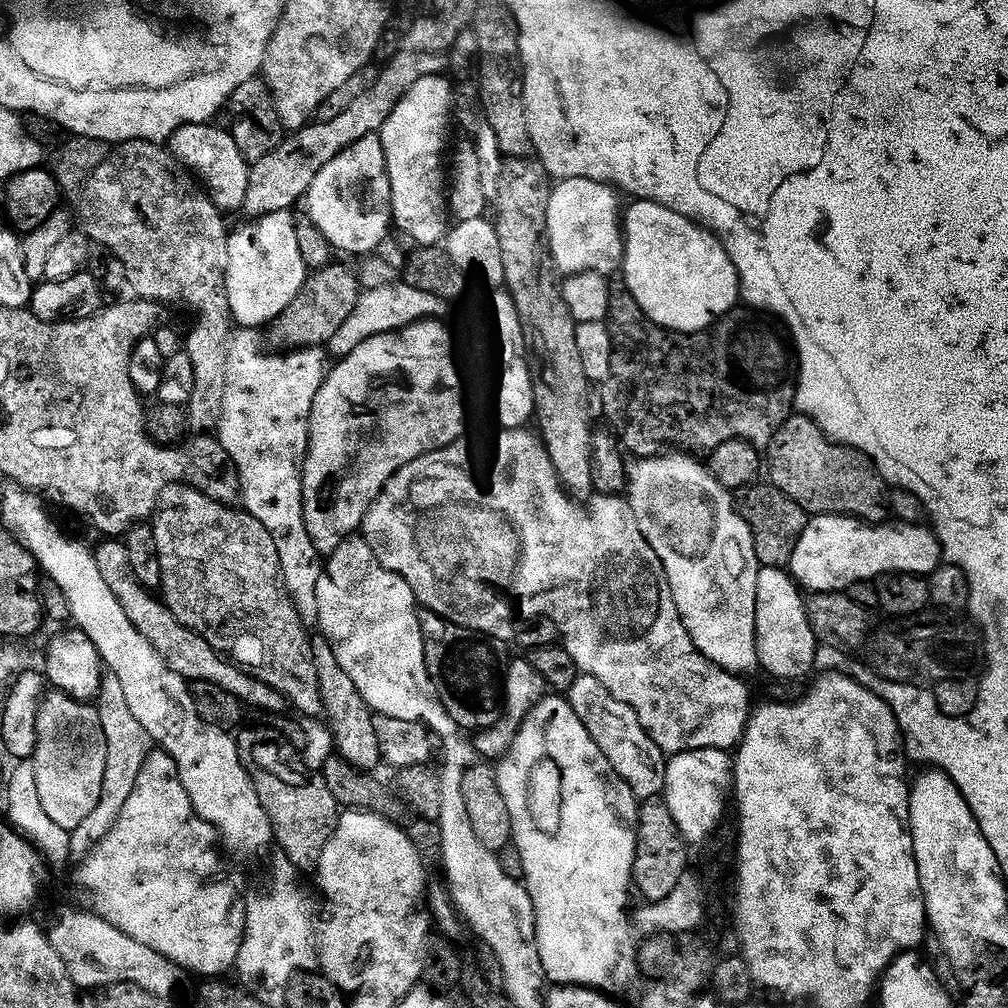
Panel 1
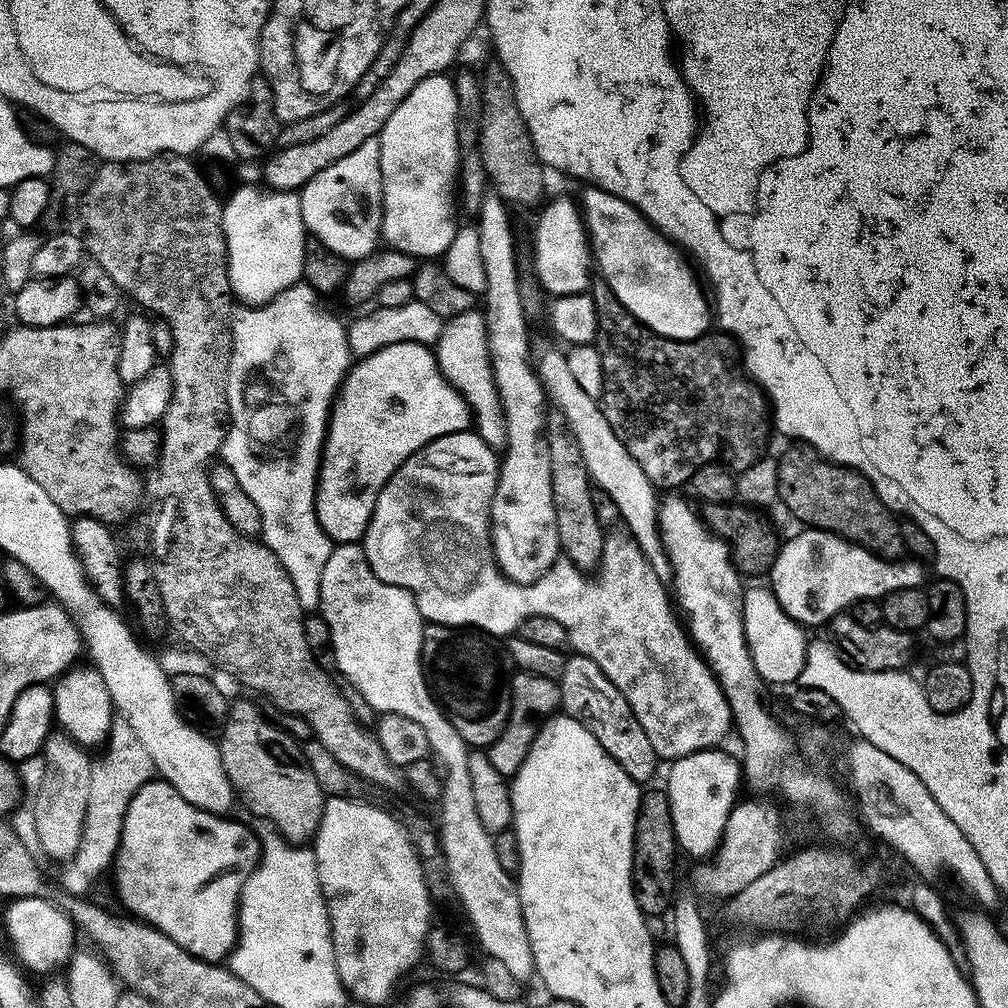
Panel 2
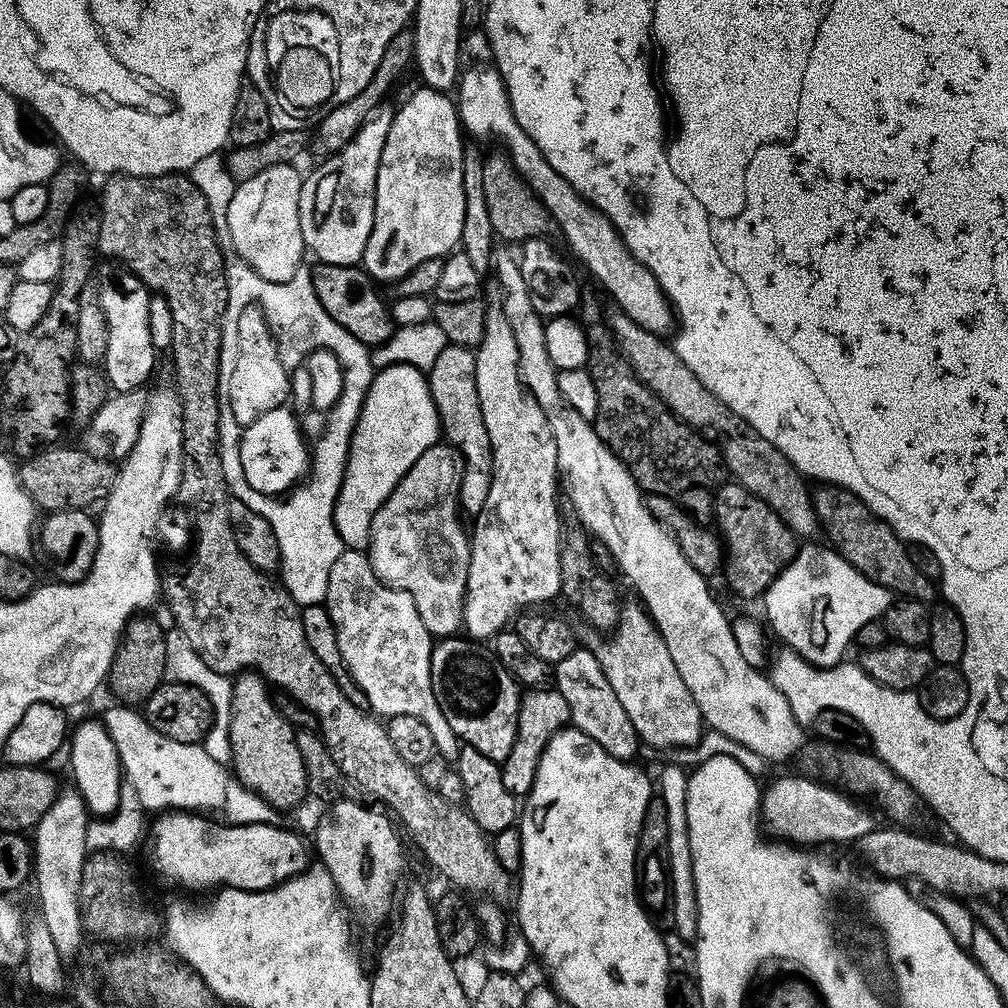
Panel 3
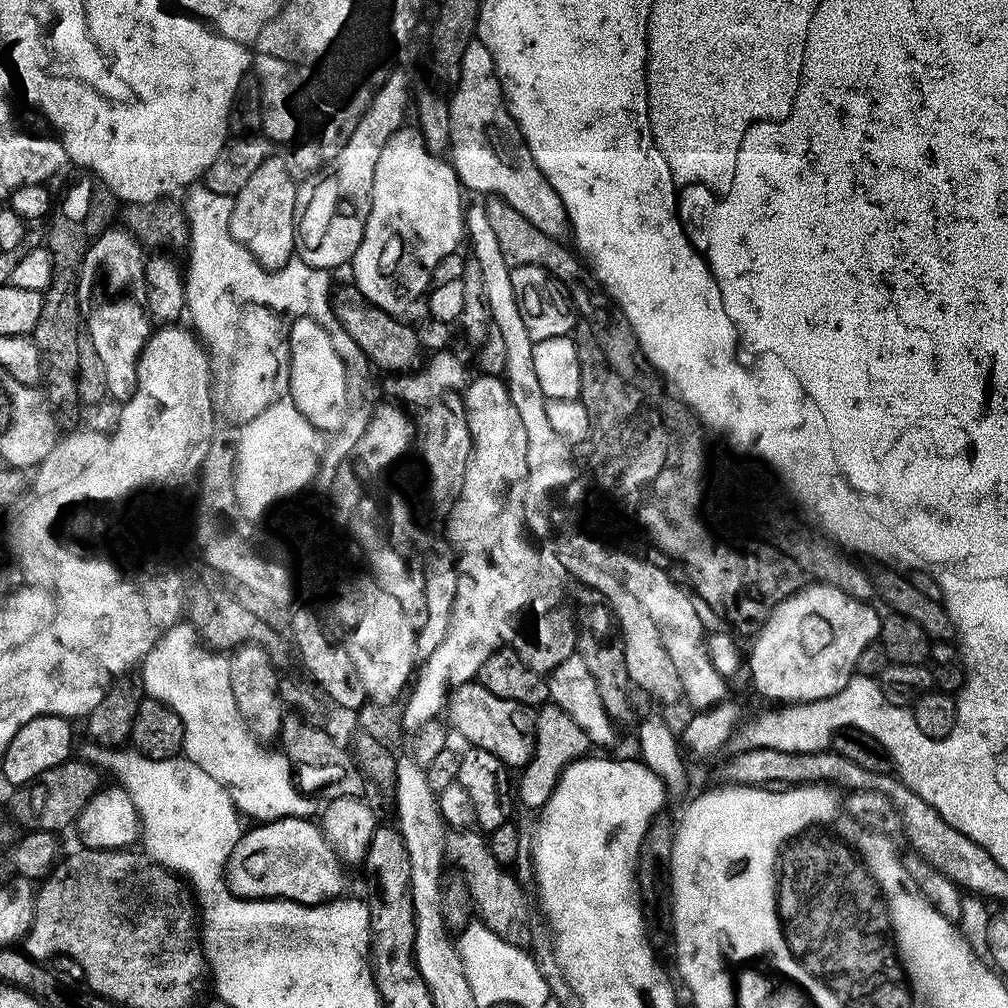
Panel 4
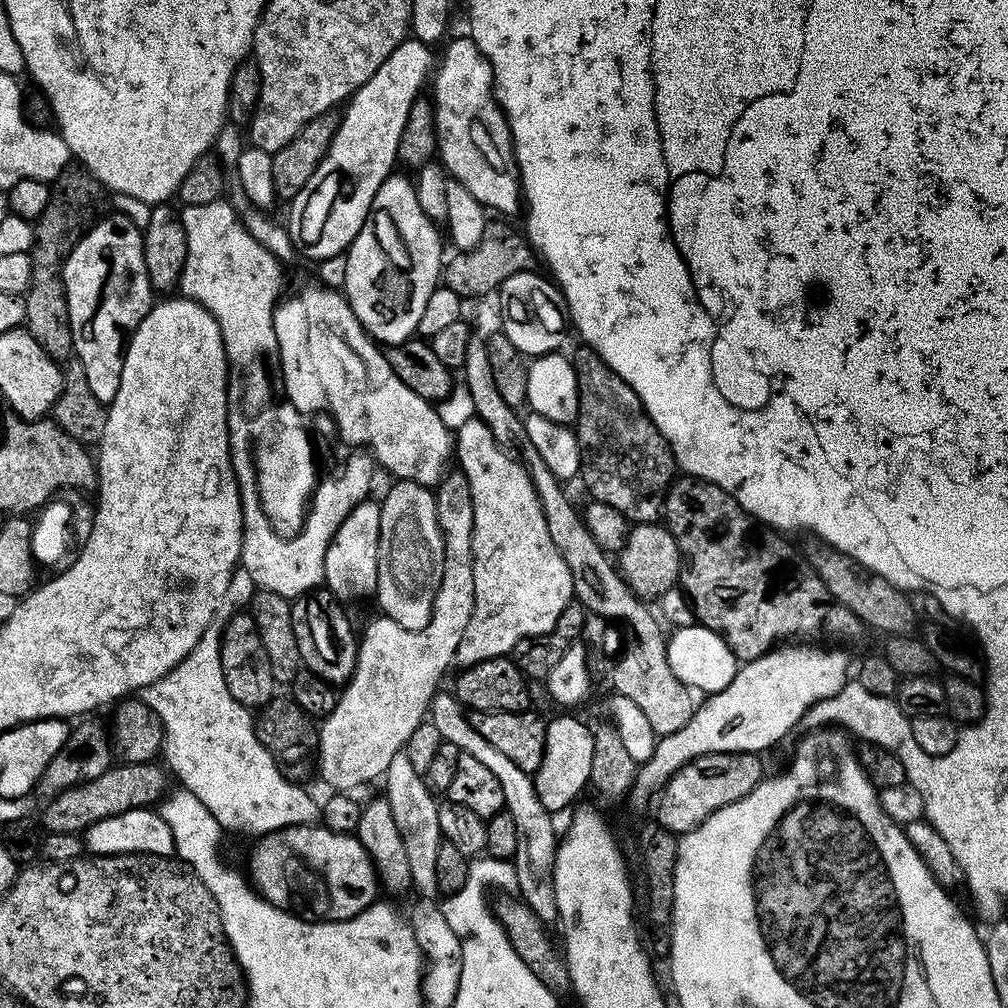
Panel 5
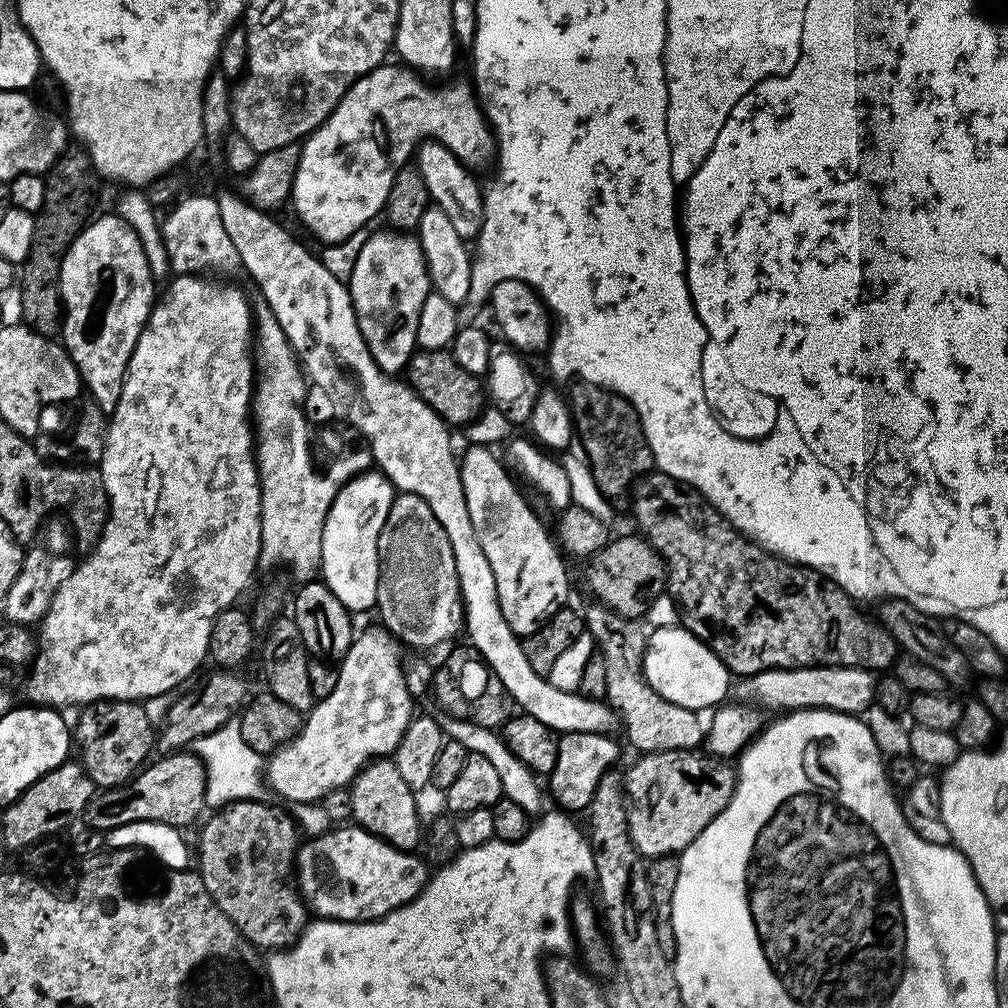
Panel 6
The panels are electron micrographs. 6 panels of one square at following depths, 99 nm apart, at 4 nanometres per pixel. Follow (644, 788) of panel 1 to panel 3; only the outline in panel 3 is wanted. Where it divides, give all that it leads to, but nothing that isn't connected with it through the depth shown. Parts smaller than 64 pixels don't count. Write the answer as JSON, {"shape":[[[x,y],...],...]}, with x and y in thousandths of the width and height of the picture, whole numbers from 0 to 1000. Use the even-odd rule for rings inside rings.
{"shape":[[[573,645],[565,649],[565,653],[558,653],[558,657],[550,660],[550,681],[558,688],[558,692],[562,692],[567,709],[566,717],[570,722],[593,736],[593,740],[597,740],[597,744],[601,744],[609,752],[620,756],[632,753],[631,745],[637,742],[636,732],[629,722],[629,716],[625,716],[625,708],[617,704],[613,688],[609,688],[605,677],[599,672],[590,646]]]}

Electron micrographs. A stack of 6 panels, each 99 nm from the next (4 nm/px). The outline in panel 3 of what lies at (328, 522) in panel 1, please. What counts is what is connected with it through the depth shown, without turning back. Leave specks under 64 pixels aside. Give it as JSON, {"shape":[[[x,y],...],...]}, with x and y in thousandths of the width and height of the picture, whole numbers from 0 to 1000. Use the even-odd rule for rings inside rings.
{"shape":[[[387,361],[378,364],[372,370],[367,379],[367,385],[363,391],[363,395],[359,399],[359,407],[353,416],[353,422],[349,428],[347,435],[347,442],[345,443],[345,457],[339,474],[339,482],[335,486],[335,494],[331,498],[331,522],[335,526],[335,534],[339,534],[342,545],[351,548],[361,548],[367,538],[367,518],[371,518],[371,510],[375,510],[375,506],[379,502],[379,498],[383,498],[383,494],[387,494],[387,490],[391,486],[391,482],[395,482],[395,478],[407,466],[407,462],[411,462],[411,458],[415,458],[415,454],[419,454],[419,450],[423,450],[425,444],[429,444],[438,436],[438,422],[436,409],[433,406],[431,395],[428,394],[428,385],[425,382],[425,374],[420,368],[406,361]]]}

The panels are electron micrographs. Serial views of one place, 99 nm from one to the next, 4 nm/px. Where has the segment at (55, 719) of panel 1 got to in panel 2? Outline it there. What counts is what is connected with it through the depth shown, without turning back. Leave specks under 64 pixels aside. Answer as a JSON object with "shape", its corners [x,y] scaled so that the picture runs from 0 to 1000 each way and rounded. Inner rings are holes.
{"shape":[[[63,724],[49,726],[44,737],[43,749],[48,770],[44,779],[34,789],[31,801],[37,816],[40,845],[52,853],[66,855],[75,848],[78,841],[92,759],[89,753],[87,754],[86,748],[88,747]]]}

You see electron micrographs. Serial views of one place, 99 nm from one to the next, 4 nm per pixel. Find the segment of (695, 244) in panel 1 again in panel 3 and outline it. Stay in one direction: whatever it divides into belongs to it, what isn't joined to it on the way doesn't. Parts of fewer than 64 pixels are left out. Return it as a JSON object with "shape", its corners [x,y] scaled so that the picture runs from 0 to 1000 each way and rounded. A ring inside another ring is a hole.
{"shape":[[[468,65],[455,76],[454,114],[459,130],[465,136],[473,135],[476,139],[484,139],[493,135],[500,142],[499,150],[512,167],[512,172],[526,185],[526,188],[542,204],[548,213],[551,225],[556,226],[562,241],[567,245],[567,250],[583,265],[583,270],[604,290],[606,301],[613,303],[621,313],[629,315],[634,325],[643,329],[659,331],[663,324],[669,321],[669,307],[655,286],[655,281],[645,272],[645,268],[637,260],[630,258],[613,228],[597,212],[575,193],[546,161],[530,145],[530,137],[514,125],[504,100],[504,90],[500,84],[500,76],[488,65]],[[465,131],[465,132],[464,132]]]}

